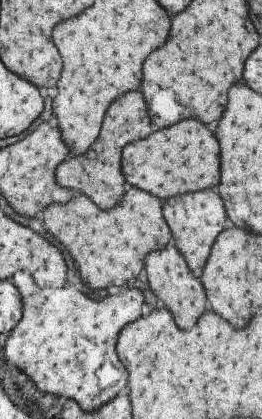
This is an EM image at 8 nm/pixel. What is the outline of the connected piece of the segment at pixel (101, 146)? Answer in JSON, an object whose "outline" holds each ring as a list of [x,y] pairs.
{"outline":[[[136,90],[136,92],[128,92],[126,96],[120,96],[106,110],[102,130],[94,140],[94,144],[88,148],[88,152],[82,156],[76,156],[76,158],[63,160],[55,168],[56,184],[88,196],[102,210],[112,208],[114,204],[118,204],[118,200],[126,192],[126,188],[130,188],[120,174],[120,150],[124,144],[146,138],[148,134],[150,134],[150,124],[148,124],[148,114],[146,114],[142,94]]]}

